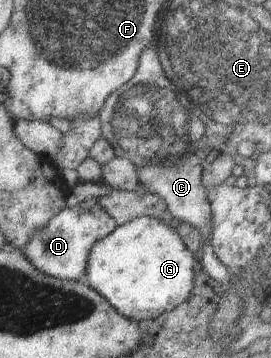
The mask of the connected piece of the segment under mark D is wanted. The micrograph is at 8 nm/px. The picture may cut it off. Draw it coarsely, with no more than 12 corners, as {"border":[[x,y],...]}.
{"border":[[65,206],[19,252],[39,272],[87,282],[92,246],[118,224]]}

